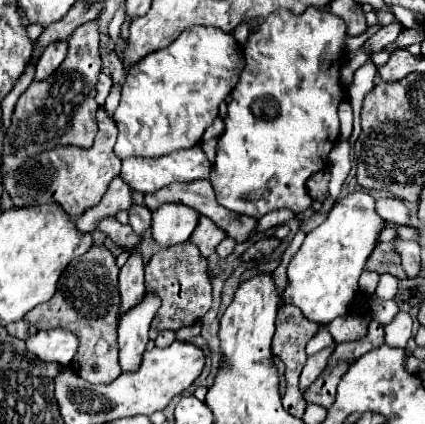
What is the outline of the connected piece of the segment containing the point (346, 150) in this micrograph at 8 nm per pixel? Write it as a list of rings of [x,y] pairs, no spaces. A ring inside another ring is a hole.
[[[340,141],[332,151],[330,151],[330,157],[328,157],[328,169],[332,173],[332,181],[329,183],[330,196],[323,202],[321,213],[328,212],[336,199],[340,197],[340,189],[342,189],[342,183],[344,179],[348,177],[350,173],[350,145],[348,141]]]

